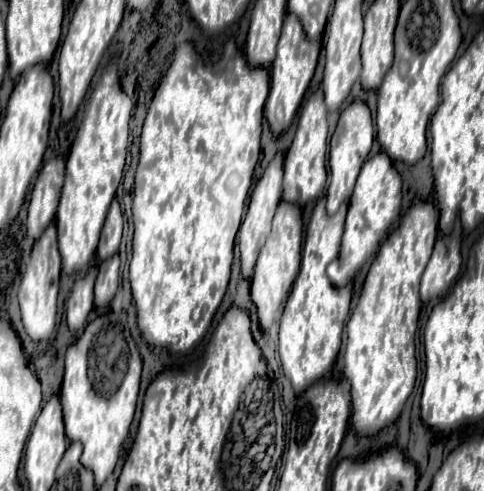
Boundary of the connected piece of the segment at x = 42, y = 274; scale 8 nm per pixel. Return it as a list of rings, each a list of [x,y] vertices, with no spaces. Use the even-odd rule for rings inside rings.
[[[50,224],[40,240],[36,240],[32,248],[32,256],[28,268],[24,272],[18,300],[22,310],[22,322],[26,334],[34,342],[48,342],[56,332],[56,308],[58,308],[58,288],[60,288],[60,250],[56,242],[56,226]]]

